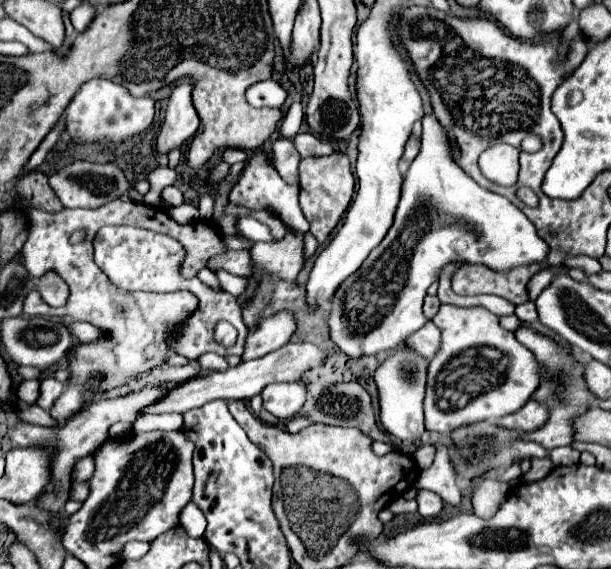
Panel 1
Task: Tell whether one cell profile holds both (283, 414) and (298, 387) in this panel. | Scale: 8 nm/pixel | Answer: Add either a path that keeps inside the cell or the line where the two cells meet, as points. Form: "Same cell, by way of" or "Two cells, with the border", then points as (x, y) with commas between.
Same cell, by way of (296, 402)

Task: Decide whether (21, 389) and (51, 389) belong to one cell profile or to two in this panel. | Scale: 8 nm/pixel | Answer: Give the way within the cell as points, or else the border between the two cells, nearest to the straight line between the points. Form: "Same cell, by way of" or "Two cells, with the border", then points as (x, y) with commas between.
Two cells, with the border (37, 404), (37, 399), (39, 398), (39, 395), (41, 393), (41, 381)

